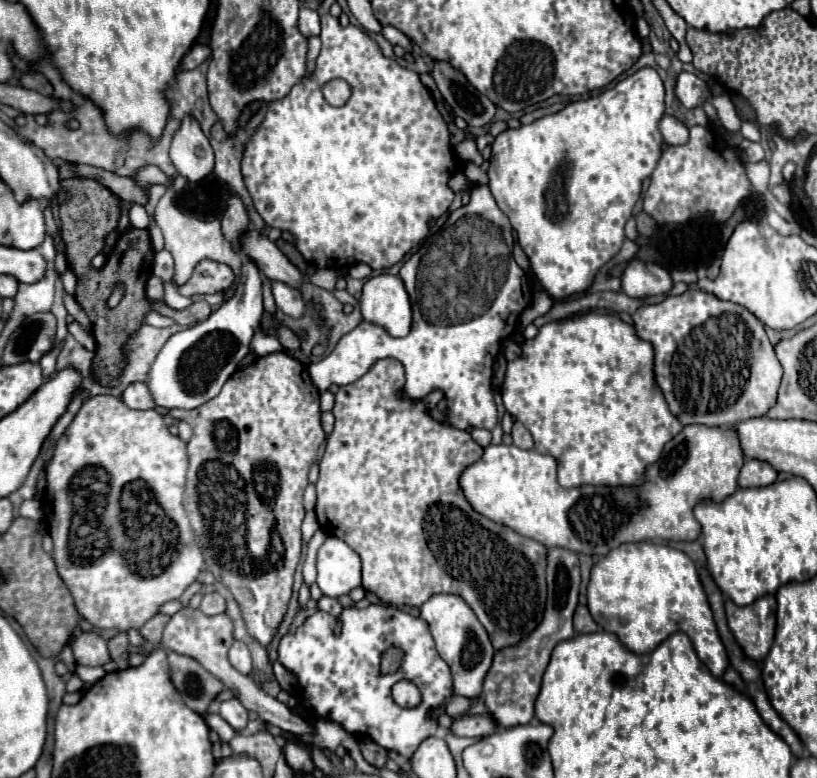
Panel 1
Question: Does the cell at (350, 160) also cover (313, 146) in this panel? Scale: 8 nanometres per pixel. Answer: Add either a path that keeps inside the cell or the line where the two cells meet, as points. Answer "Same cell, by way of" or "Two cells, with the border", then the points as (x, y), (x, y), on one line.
Same cell, by way of (313, 137)

